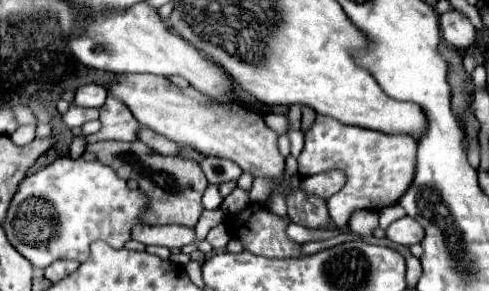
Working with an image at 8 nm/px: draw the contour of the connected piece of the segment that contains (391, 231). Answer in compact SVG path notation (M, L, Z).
M401 217L401 219L393 221L387 227L385 233L387 233L387 239L391 239L395 243L401 243L401 245L421 243L421 239L425 237L423 227L415 219L411 219L411 217Z

